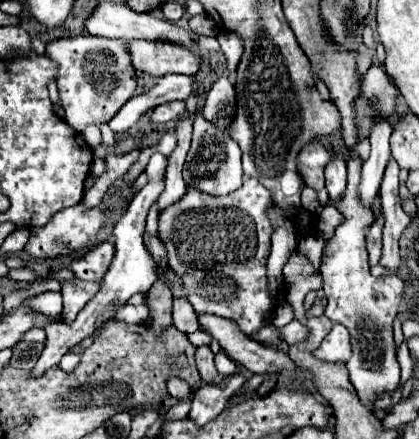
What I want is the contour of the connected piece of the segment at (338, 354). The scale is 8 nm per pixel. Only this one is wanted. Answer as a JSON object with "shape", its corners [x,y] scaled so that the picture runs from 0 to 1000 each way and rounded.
{"shape":[[[800,738],[795,752],[776,765],[771,784],[757,793],[752,811],[776,825],[828,825],[838,815],[838,779],[823,743]]]}

